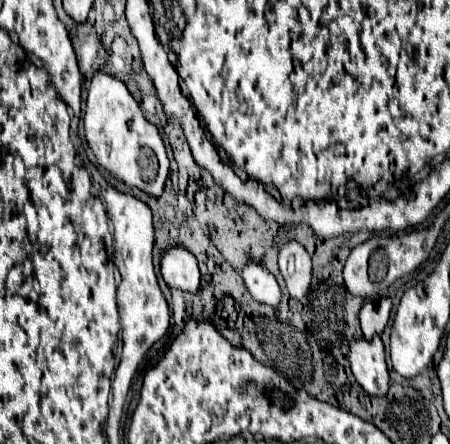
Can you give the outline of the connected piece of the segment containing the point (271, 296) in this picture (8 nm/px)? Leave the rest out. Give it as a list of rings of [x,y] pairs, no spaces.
[[[247,261],[241,269],[241,277],[243,277],[249,293],[253,295],[253,299],[277,309],[281,291],[279,291],[275,277],[263,267],[261,261]]]

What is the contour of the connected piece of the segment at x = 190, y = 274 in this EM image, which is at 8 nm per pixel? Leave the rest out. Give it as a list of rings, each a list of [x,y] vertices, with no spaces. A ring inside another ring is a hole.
[[[183,245],[167,247],[161,255],[161,277],[173,289],[197,293],[199,291],[199,267],[193,253]]]

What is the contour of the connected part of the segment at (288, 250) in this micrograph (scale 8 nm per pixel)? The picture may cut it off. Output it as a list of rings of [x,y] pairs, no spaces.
[[[287,241],[279,249],[279,271],[291,297],[301,299],[311,289],[311,257],[297,241]]]

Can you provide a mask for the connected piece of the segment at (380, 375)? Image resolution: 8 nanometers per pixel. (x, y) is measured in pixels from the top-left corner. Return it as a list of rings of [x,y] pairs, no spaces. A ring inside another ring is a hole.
[[[373,337],[371,341],[353,339],[349,343],[347,353],[351,371],[357,379],[357,383],[369,393],[369,395],[385,395],[389,389],[389,371],[385,363],[385,351],[381,337]]]

